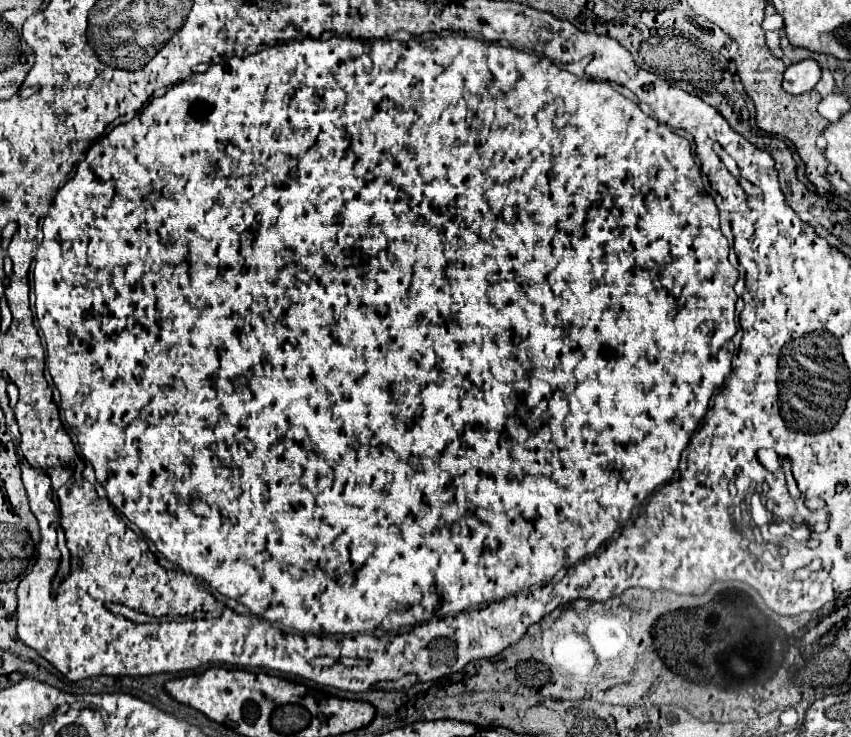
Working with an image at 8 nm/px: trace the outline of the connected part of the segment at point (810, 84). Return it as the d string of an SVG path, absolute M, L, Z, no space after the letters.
M808 58L786 68L782 86L788 94L804 94L812 90L818 80L820 80L820 66L816 64L816 60Z

